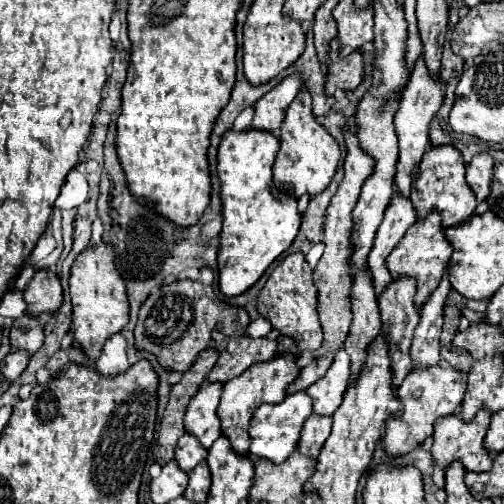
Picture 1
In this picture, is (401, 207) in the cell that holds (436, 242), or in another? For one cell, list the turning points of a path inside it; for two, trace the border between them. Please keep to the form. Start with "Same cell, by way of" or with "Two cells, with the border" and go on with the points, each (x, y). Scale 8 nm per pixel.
Two cells, with the border (392, 281), (385, 260), (401, 241), (405, 232), (413, 224), (416, 224), (418, 220)

